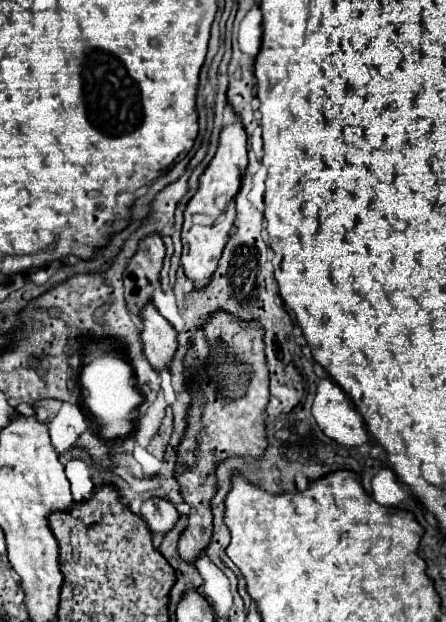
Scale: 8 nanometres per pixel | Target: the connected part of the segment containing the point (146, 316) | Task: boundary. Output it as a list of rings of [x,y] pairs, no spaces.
[[[149,304],[145,308],[145,312],[141,314],[141,322],[143,322],[141,340],[143,340],[145,358],[149,360],[149,364],[151,364],[151,368],[155,372],[169,370],[171,360],[173,360],[173,356],[177,352],[177,332],[155,310],[153,304]]]

